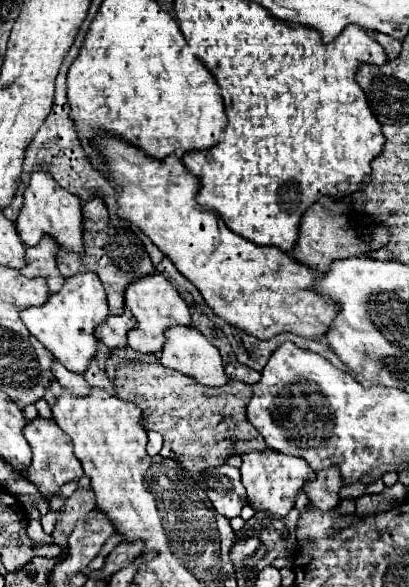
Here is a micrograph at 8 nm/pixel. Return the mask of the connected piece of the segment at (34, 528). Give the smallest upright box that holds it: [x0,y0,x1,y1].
[26,520,54,544]

